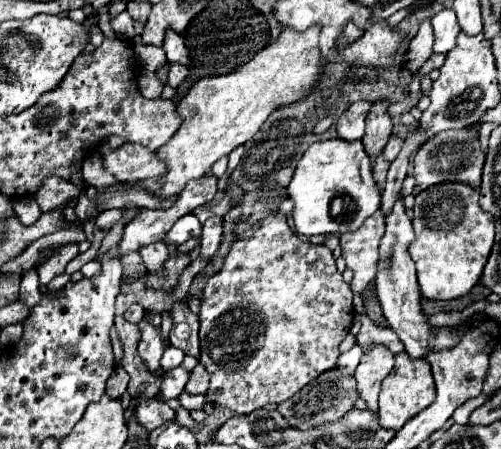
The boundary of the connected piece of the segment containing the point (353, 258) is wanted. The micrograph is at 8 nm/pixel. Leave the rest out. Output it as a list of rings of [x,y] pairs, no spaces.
[[[378,210],[374,216],[366,218],[362,228],[358,228],[354,232],[344,232],[340,236],[342,258],[346,260],[346,266],[354,272],[352,290],[358,294],[376,276],[378,244],[380,244],[382,236],[384,236],[384,214],[382,214],[382,210]]]

